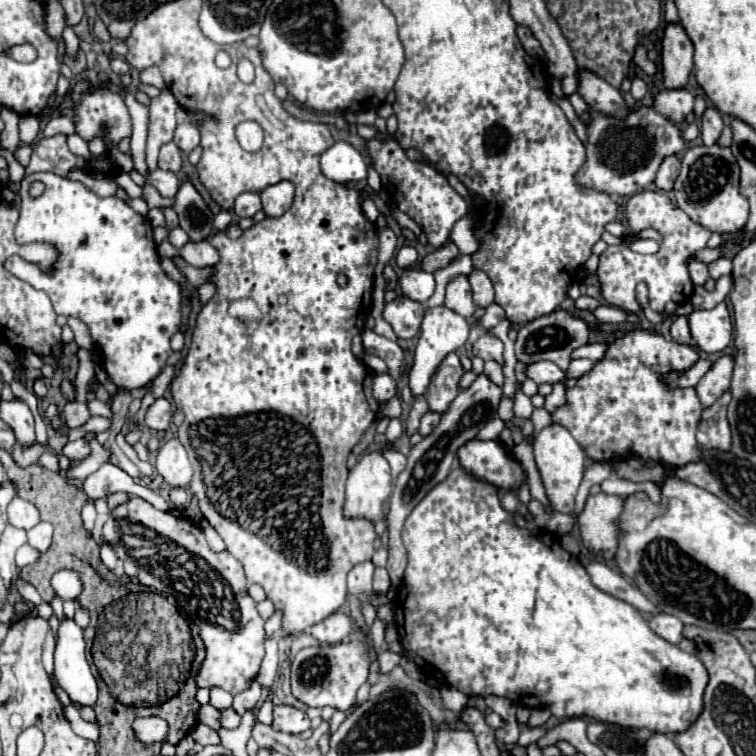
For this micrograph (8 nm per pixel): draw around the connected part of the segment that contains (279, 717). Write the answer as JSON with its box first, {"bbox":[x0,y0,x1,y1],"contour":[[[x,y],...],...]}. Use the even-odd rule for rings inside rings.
{"bbox":[272,705,310,733],"contour":[[[276,705],[272,727],[284,733],[304,733],[310,727],[310,719],[302,709],[290,705]]]}

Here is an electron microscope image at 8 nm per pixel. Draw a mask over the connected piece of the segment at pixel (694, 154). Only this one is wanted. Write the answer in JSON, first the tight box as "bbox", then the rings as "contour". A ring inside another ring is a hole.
{"bbox":[672,145,750,235],"contour":[[[696,145],[690,147],[682,157],[682,167],[672,189],[672,197],[674,203],[694,223],[700,223],[708,231],[720,235],[738,233],[746,227],[750,215],[748,199],[740,195],[738,181],[740,181],[740,169],[728,147]]]}

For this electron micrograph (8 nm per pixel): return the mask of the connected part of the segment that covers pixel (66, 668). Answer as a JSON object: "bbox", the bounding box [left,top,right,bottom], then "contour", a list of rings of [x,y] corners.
{"bbox":[54,621,98,707],"contour":[[[62,621],[54,651],[54,675],[58,685],[78,705],[94,707],[98,701],[98,685],[86,659],[84,633],[74,621]]]}

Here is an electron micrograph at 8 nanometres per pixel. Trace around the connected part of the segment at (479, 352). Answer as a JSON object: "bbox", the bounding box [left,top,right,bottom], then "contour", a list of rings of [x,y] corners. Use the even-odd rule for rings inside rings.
{"bbox":[472,333,504,361],"contour":[[[484,333],[484,335],[472,345],[474,355],[476,355],[476,357],[482,357],[484,361],[488,361],[488,359],[500,361],[500,359],[502,359],[502,349],[504,349],[502,341],[496,339],[496,337],[492,337],[492,335],[488,335],[488,333]]]}

